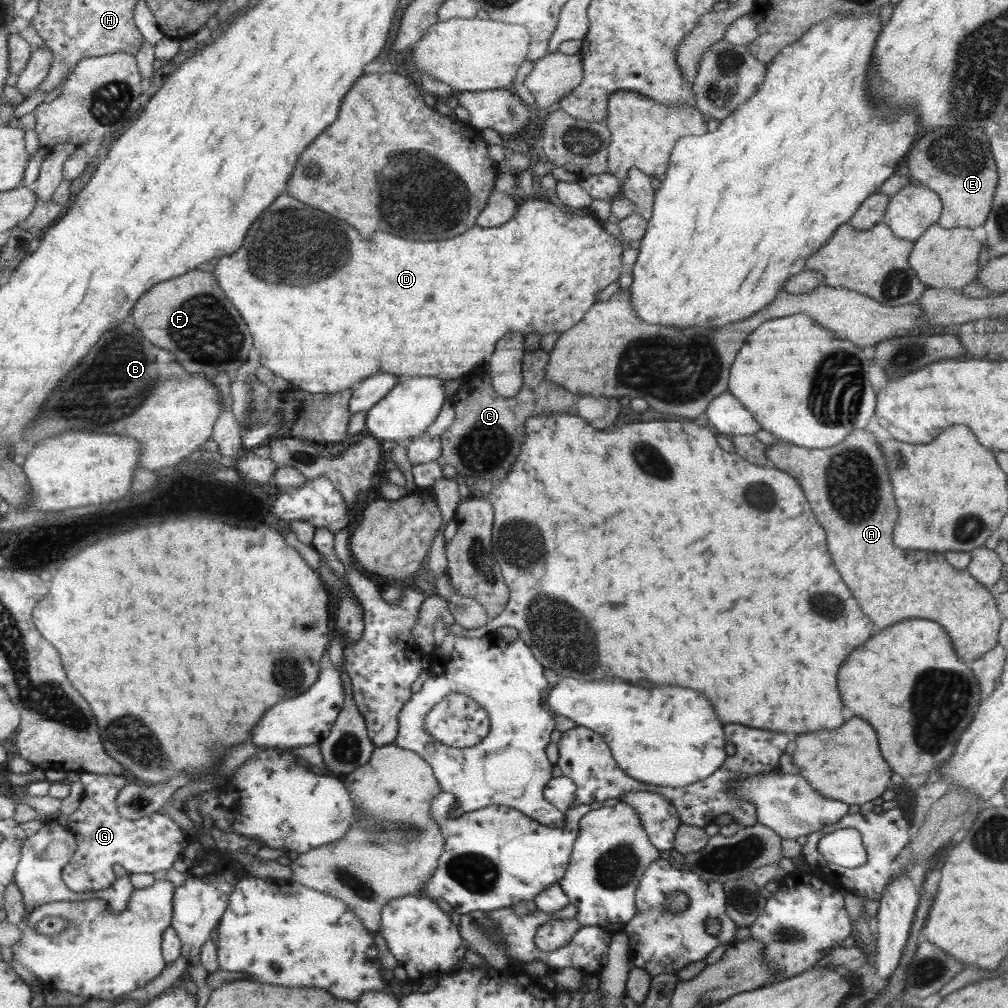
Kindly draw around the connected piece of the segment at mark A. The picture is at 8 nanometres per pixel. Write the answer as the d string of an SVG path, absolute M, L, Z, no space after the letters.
M856 429L840 444L823 449L804 448L778 438L776 443L766 447L765 453L772 466L794 476L802 484L812 512L828 534L828 550L832 562L836 564L844 584L852 590L858 604L877 629L892 626L906 618L936 621L948 633L955 653L962 662L971 663L982 659L990 649L999 644L999 630L1003 619L998 612L995 596L967 570L954 568L943 554L900 550L892 544L892 532L898 520L898 506L894 502L890 476L877 435L869 430Z

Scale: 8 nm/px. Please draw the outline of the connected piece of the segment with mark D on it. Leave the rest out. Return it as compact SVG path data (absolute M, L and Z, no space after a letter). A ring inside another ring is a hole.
M282 194L274 200L272 206L268 206L268 210L262 212L260 220L256 220L256 224L250 226L242 248L230 256L221 256L218 259L212 276L216 278L219 286L222 286L222 290L238 308L246 326L250 328L254 346L260 350L260 356L262 356L260 358L262 365L269 368L276 376L288 380L298 389L312 394L336 393L354 388L365 378L374 376L378 372L388 372L399 378L431 376L444 381L452 380L462 377L479 364L488 362L496 343L508 332L518 332L524 336L536 333L542 337L548 333L562 334L569 330L584 318L588 309L598 300L598 294L606 286L619 281L620 275L626 270L621 259L625 247L614 235L608 234L603 222L599 221L588 208L570 209L570 211L571 215L564 214L558 206L550 203L549 200L546 201L540 195L524 200L506 224L492 228L476 225L452 240L412 242L412 240L402 240L398 236L392 236L388 232L376 232L372 242L364 242L360 234L356 232L356 228L352 228L350 224L344 224L344 220L336 220L334 216L328 216L326 212L310 208L308 204L302 204L294 200L292 196ZM288 298L294 298L294 304L290 304Z

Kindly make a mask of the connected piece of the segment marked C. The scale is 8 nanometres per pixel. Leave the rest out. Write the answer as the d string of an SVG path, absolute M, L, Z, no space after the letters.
M540 347L538 350L525 351L521 368L523 386L514 397L504 397L494 392L490 388L490 380L485 379L478 387L476 380L472 380L472 384L468 384L468 396L464 396L464 400L456 400L456 412L464 414L455 414L454 422L439 436L443 445L439 463L442 466L452 465L458 477L485 478L497 486L516 462L516 456L524 442L523 426L527 418L562 412L581 416L588 424L600 430L608 428L616 420L620 412L617 398L572 394L563 386L547 379L545 368L548 363L549 354Z

